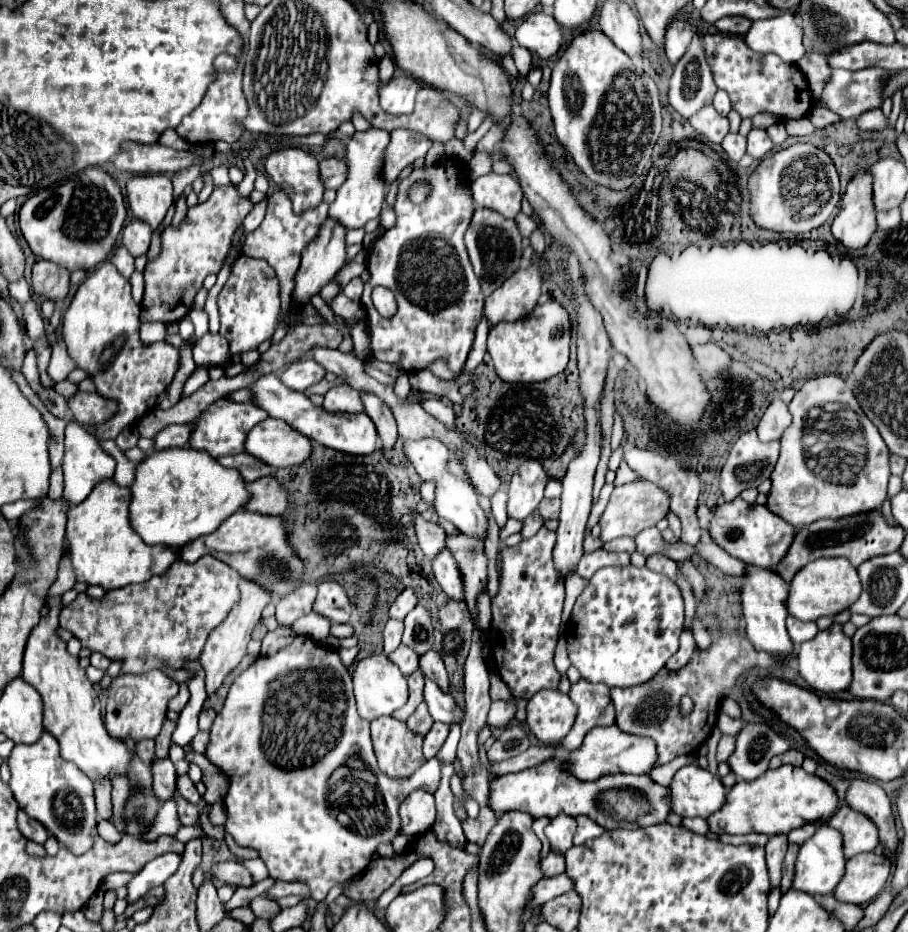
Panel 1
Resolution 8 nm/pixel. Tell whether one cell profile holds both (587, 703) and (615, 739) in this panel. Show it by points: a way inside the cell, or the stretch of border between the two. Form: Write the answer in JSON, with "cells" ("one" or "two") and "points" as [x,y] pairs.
{"cells":"two","points":[[564,753],[579,749],[586,733],[590,729],[597,726],[607,727],[615,724]]}

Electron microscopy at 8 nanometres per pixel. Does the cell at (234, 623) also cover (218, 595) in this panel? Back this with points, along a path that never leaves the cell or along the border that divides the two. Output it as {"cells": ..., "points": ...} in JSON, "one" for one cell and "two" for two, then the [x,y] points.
{"cells":"two","points":[[198,660],[210,633],[220,623],[224,622],[232,607],[239,601],[241,578]]}

